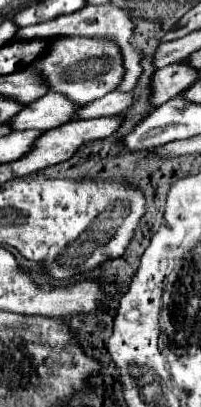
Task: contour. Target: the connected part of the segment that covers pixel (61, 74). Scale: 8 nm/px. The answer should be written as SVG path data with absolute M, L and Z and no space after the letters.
M60 37L56 39L48 53L38 59L36 69L42 73L46 83L52 91L62 91L62 95L70 95L76 103L90 103L106 93L114 91L126 73L122 51L116 41L112 39L100 39L100 37Z

